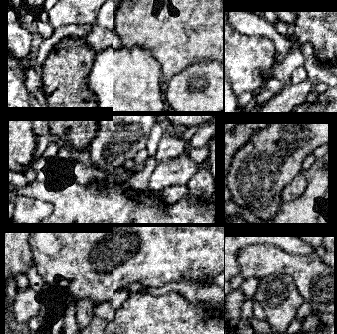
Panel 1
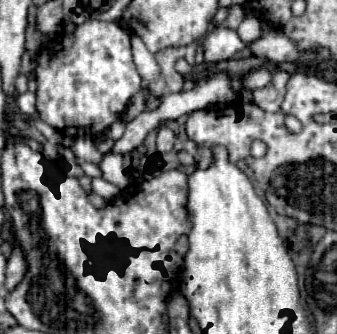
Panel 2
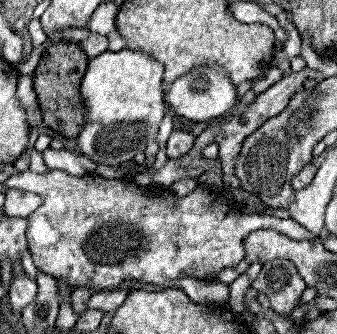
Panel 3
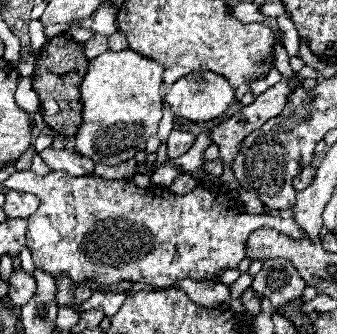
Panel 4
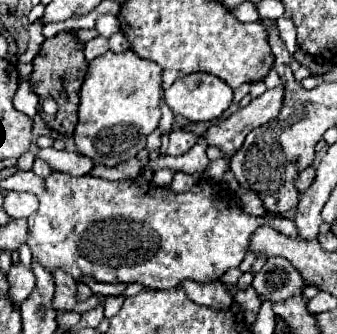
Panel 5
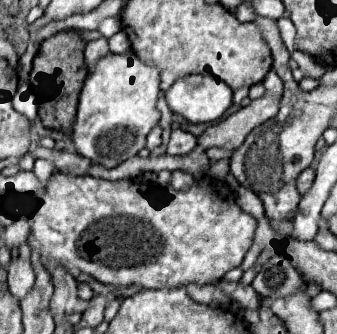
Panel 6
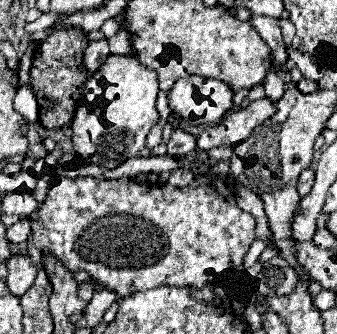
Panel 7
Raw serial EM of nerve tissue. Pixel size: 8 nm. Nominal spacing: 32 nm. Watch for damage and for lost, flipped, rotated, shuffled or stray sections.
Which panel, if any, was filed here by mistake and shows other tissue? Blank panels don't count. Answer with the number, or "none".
2

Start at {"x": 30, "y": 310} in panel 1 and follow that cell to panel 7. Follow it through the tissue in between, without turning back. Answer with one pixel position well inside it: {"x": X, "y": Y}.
{"x": 22, "y": 272}

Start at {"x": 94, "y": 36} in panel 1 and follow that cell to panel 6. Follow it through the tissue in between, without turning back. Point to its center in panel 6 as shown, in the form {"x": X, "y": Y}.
{"x": 97, "y": 49}

